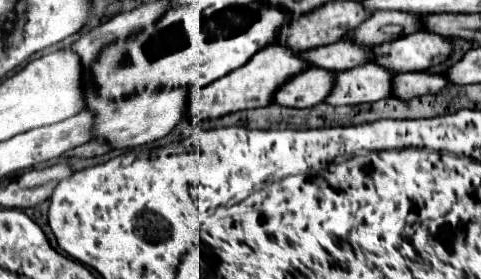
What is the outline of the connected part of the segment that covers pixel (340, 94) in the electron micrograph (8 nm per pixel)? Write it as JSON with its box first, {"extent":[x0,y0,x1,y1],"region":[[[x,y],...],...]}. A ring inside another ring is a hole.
{"extent":[325,62,393,106],"region":[[[367,62],[363,66],[355,66],[351,70],[335,72],[333,90],[325,98],[331,106],[355,106],[365,102],[377,102],[391,94],[393,74],[387,70]]]}

